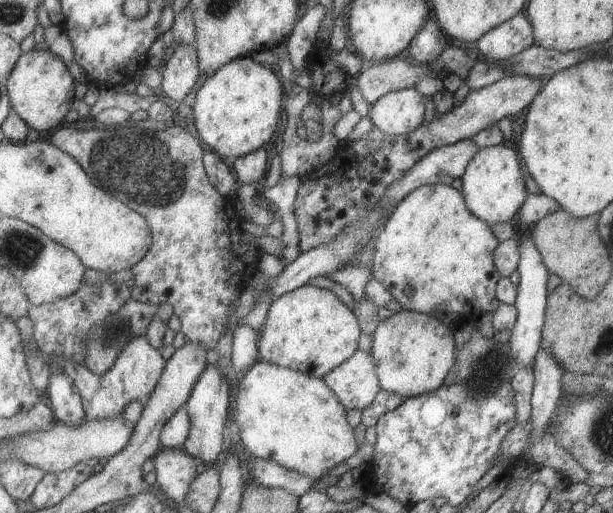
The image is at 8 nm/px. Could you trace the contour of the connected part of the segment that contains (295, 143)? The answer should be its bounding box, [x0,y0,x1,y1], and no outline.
[279,98,342,182]

